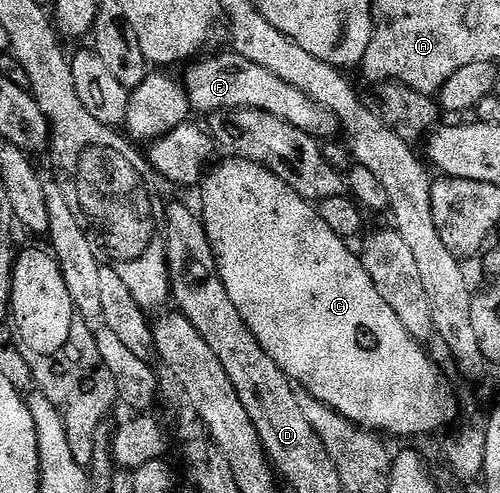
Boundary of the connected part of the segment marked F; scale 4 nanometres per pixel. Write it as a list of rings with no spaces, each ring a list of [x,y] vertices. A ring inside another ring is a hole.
[[[226,50],[223,56],[214,56],[203,64],[194,62],[184,77],[184,85],[190,107],[195,113],[203,112],[231,112],[247,108],[258,110],[268,114],[276,114],[276,118],[287,120],[292,126],[304,130],[315,138],[330,136],[339,131],[338,119],[324,106],[312,102],[306,94],[296,90],[294,86],[288,86],[282,78],[276,78],[270,70],[264,70],[264,66],[256,66],[256,62],[248,62],[240,53]]]

